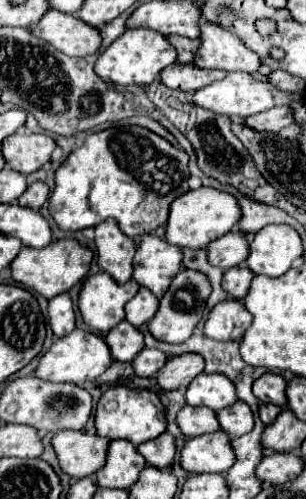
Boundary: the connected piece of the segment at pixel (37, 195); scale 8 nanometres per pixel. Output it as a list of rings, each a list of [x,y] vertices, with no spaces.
[[[37,181],[31,187],[27,187],[27,191],[19,197],[19,205],[39,211],[41,205],[47,201],[47,195],[49,195],[49,187],[43,181]]]

